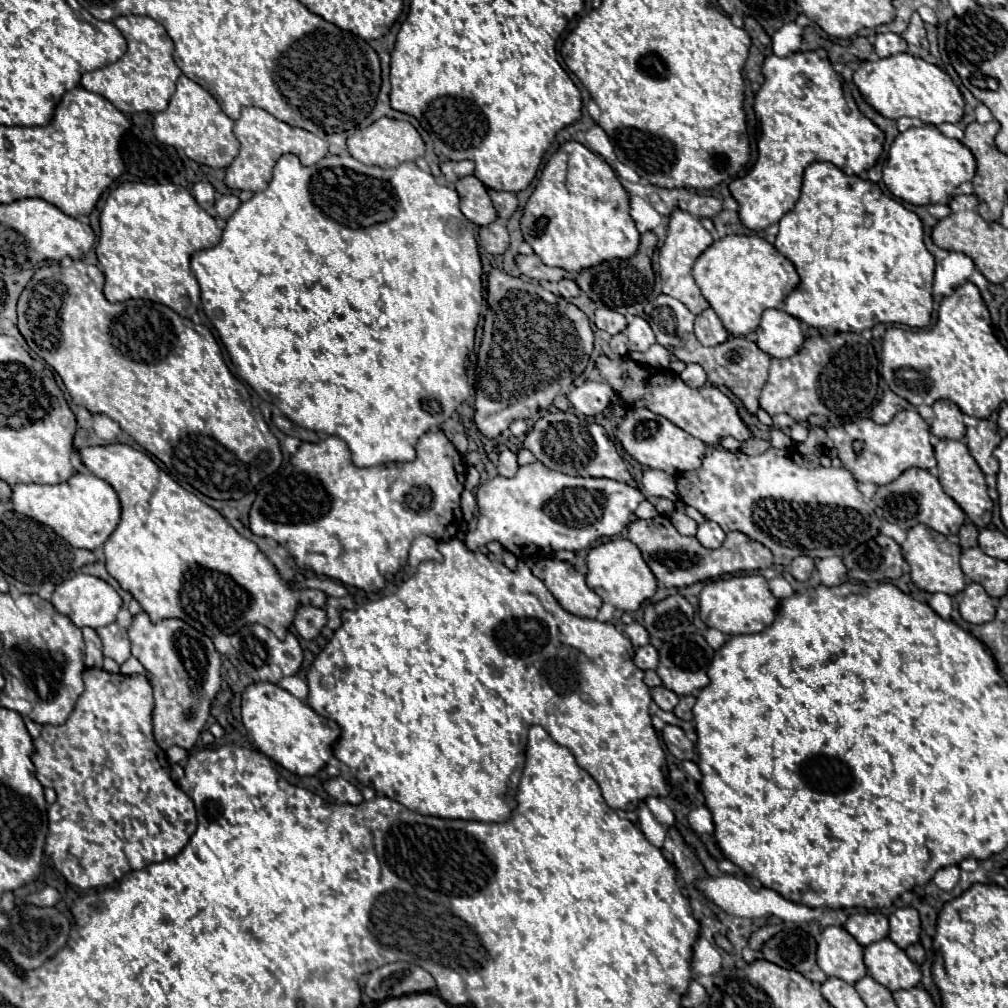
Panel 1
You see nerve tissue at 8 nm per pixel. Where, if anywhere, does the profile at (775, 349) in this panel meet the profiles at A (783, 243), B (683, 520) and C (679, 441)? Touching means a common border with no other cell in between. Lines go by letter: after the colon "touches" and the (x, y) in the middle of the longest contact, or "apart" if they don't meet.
A: touches (793, 315)
B: apart
C: apart

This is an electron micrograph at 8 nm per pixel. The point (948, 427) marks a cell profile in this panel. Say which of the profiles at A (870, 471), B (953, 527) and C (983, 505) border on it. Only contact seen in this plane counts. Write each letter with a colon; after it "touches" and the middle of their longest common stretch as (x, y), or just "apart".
A: touches (931, 431)
B: apart
C: touches (949, 439)

